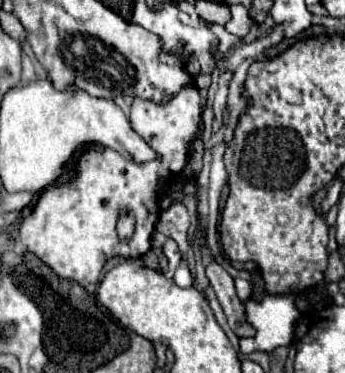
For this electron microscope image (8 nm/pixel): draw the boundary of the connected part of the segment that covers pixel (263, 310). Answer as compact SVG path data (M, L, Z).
M264 294L262 302L254 298L246 300L248 322L256 328L254 338L240 338L240 352L250 354L254 350L270 352L278 346L288 346L294 336L294 324L300 312L294 306L294 294Z

